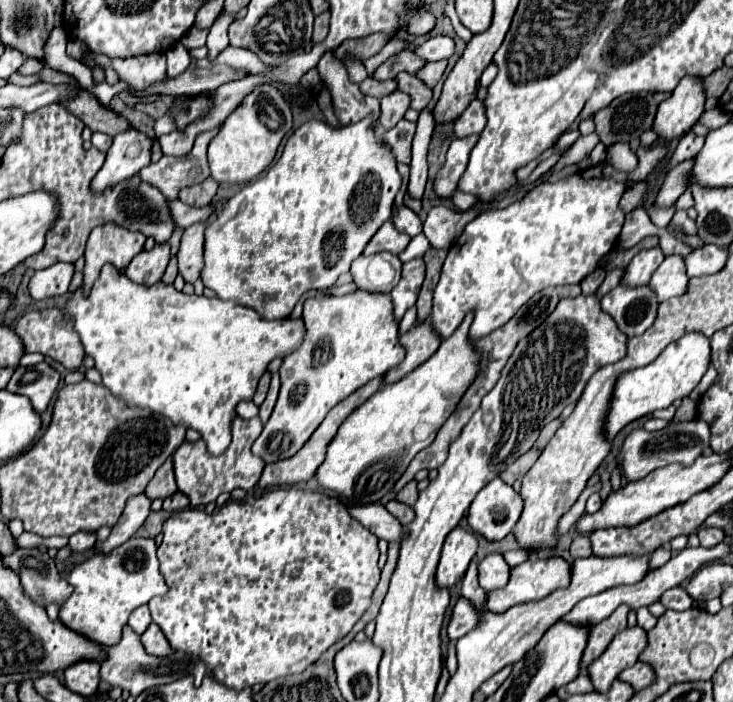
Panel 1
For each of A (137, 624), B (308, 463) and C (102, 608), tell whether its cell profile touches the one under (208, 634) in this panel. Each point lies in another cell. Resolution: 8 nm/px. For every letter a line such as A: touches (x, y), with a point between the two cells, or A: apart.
A: touches (150, 611)
B: touches (279, 487)
C: touches (162, 574)

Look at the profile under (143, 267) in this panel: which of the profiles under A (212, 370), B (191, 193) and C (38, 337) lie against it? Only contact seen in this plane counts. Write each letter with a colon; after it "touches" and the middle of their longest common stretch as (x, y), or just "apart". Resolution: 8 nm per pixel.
A: touches (137, 282)
B: apart
C: apart

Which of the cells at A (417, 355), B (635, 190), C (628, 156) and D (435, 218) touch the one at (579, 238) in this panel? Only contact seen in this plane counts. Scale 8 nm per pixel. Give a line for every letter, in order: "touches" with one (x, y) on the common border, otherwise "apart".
A: touches (434, 331)
B: touches (623, 193)
C: touches (624, 171)
D: touches (463, 229)

